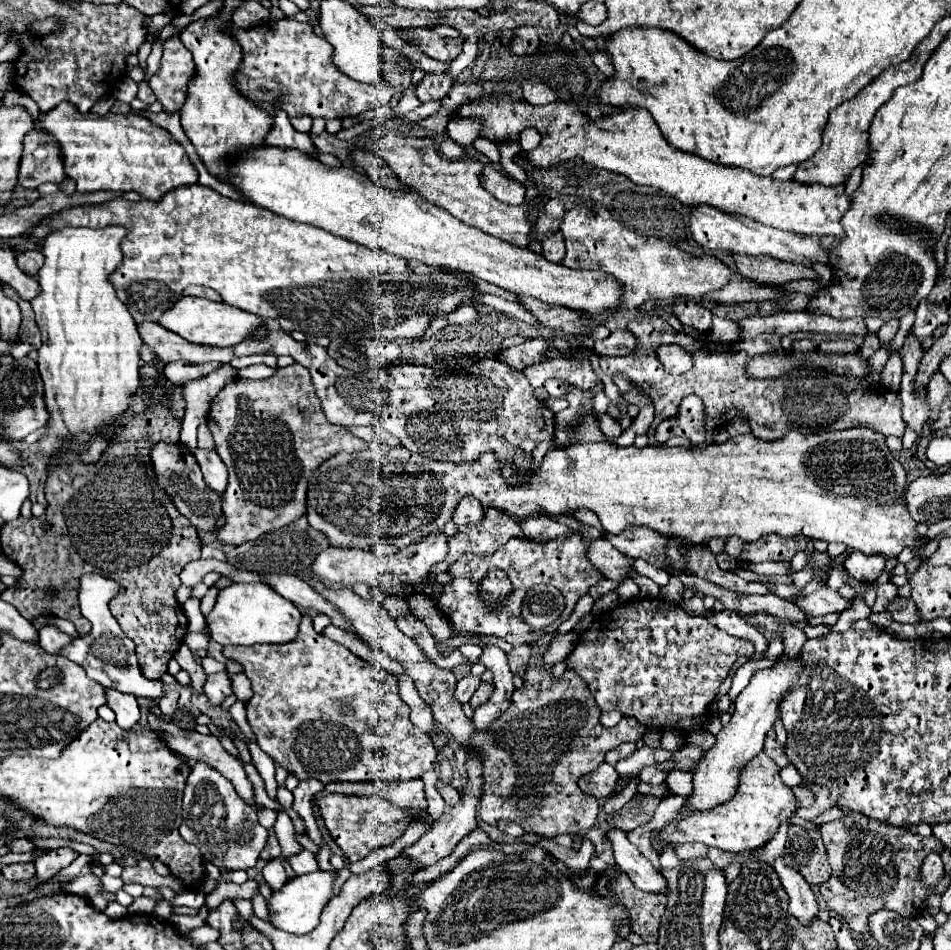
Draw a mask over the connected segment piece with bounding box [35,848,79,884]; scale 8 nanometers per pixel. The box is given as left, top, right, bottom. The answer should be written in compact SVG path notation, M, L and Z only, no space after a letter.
M57 848L57 850L51 850L49 854L43 854L41 858L35 860L35 868L37 868L37 882L39 884L45 884L53 878L53 874L57 874L61 868L69 866L79 854L71 848Z

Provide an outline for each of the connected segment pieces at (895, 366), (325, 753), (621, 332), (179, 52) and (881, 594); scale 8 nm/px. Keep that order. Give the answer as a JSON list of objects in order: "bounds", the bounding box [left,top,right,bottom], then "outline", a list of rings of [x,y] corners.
[{"bounds":[881,351,903,392],"outline":[[[896,351],[891,354],[883,368],[883,374],[881,374],[883,388],[891,392],[899,392],[901,376],[903,376],[903,360],[901,360],[899,351]]]},{"bounds":[223,616,437,784],"outline":[[[303,616],[293,642],[225,646],[223,656],[241,662],[245,676],[251,680],[253,696],[247,702],[247,718],[259,748],[297,780],[317,778],[323,784],[365,780],[405,782],[421,778],[427,770],[435,768],[437,750],[433,740],[409,722],[409,708],[397,694],[395,676],[371,666],[323,634],[317,634],[309,616]]]},{"bounds":[593,328,639,356],"outline":[[[617,328],[609,338],[597,340],[593,348],[599,356],[627,356],[637,348],[637,342],[639,338],[633,332],[629,332],[627,328]]]},{"bounds":[149,36,195,112],"outline":[[[179,36],[167,38],[163,44],[163,58],[159,72],[149,80],[151,90],[163,104],[165,112],[179,112],[185,100],[187,82],[193,76],[195,64],[191,52],[185,50]]]},{"bounds":[871,580,897,612],"outline":[[[889,580],[887,584],[881,584],[879,588],[877,588],[877,600],[875,600],[875,604],[871,606],[871,610],[873,612],[883,612],[885,610],[885,606],[887,606],[887,602],[891,600],[891,598],[895,598],[897,596],[897,586]]]}]

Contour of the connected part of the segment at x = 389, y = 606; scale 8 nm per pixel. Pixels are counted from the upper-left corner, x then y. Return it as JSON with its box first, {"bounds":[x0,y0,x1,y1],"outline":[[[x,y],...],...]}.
{"bounds":[381,598,409,618],"outline":[[[385,598],[381,604],[383,604],[383,608],[389,612],[389,616],[391,616],[391,618],[405,616],[405,614],[407,614],[407,610],[409,610],[409,606],[407,606],[405,602],[395,600],[395,598]]]}

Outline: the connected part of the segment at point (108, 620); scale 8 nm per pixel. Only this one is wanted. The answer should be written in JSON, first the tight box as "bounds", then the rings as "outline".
{"bounds":[63,574,163,704],"outline":[[[99,574],[83,576],[81,580],[81,590],[79,590],[79,604],[81,604],[81,612],[83,616],[93,624],[91,632],[85,636],[77,636],[65,650],[63,656],[81,664],[87,672],[87,676],[91,676],[93,680],[97,680],[99,684],[103,684],[105,688],[115,688],[119,692],[125,694],[133,694],[137,698],[145,698],[151,700],[153,704],[159,702],[159,698],[163,696],[163,682],[161,680],[147,680],[141,674],[141,668],[137,664],[137,656],[135,656],[135,644],[123,634],[123,630],[119,628],[117,620],[113,618],[113,614],[109,612],[107,602],[119,592],[119,584],[103,578]]]}

